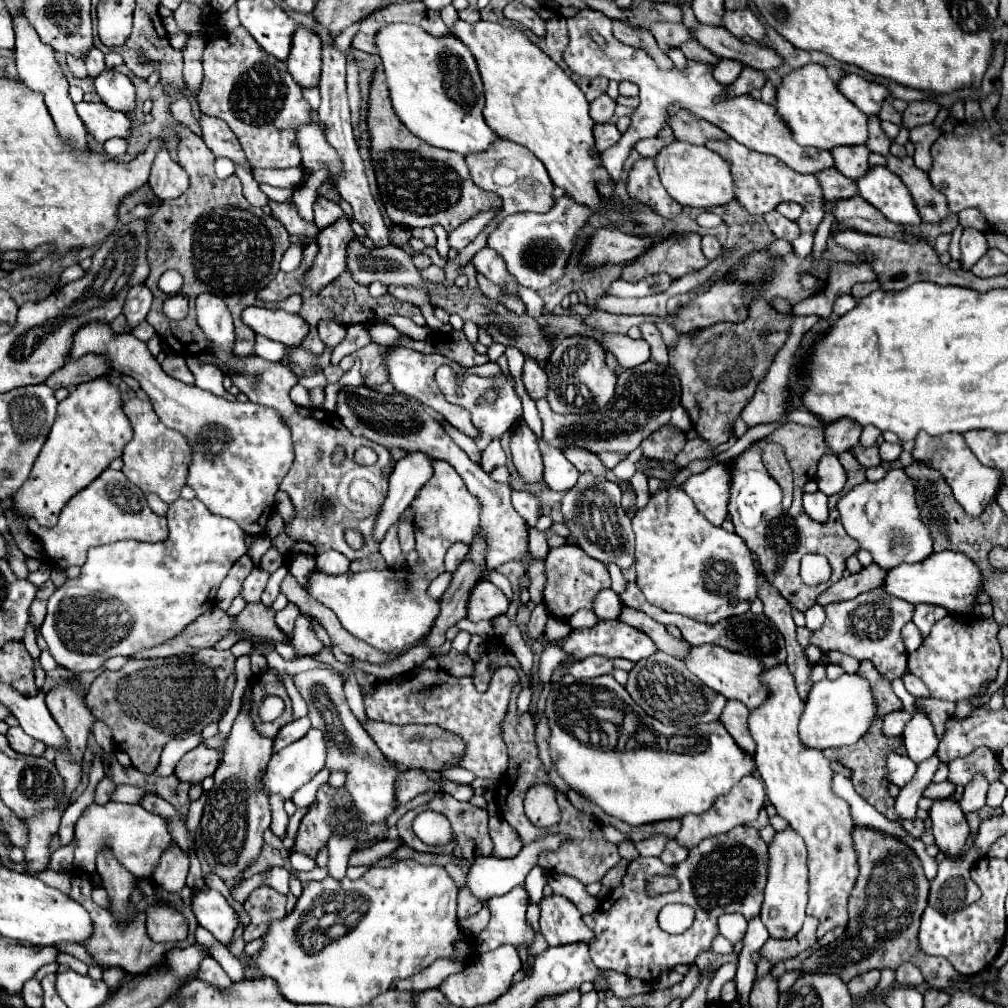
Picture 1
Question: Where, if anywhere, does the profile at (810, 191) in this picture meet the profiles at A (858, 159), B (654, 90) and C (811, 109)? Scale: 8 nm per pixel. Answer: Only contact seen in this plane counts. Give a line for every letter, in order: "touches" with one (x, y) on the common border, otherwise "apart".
A: apart
B: touches (771, 155)
C: apart

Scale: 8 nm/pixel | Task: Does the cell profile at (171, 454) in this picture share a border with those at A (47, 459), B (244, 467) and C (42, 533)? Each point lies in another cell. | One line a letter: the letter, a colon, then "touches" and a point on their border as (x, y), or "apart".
A: touches (131, 427)
B: touches (177, 431)
C: touches (133, 483)

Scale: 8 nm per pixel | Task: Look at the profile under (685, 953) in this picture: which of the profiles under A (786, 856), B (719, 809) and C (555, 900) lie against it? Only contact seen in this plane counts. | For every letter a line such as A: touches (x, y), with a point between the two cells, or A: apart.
A: touches (766, 879)
B: touches (719, 834)
C: touches (588, 927)

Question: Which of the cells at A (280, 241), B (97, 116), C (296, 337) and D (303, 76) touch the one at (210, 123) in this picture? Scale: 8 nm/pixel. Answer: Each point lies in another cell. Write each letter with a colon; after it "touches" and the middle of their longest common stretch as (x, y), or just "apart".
A: touches (207, 146)
B: apart
C: apart
D: apart

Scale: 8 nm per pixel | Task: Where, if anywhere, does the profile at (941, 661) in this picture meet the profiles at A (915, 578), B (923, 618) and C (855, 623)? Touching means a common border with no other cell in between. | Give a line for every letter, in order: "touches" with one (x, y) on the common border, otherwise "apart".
A: touches (959, 612)
B: touches (934, 623)
C: touches (907, 661)

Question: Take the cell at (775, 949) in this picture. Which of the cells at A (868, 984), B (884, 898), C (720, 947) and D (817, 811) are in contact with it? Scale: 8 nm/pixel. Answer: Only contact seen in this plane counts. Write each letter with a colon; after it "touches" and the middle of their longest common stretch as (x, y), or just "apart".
A: apart
B: touches (787, 959)
C: apart
D: touches (818, 923)

